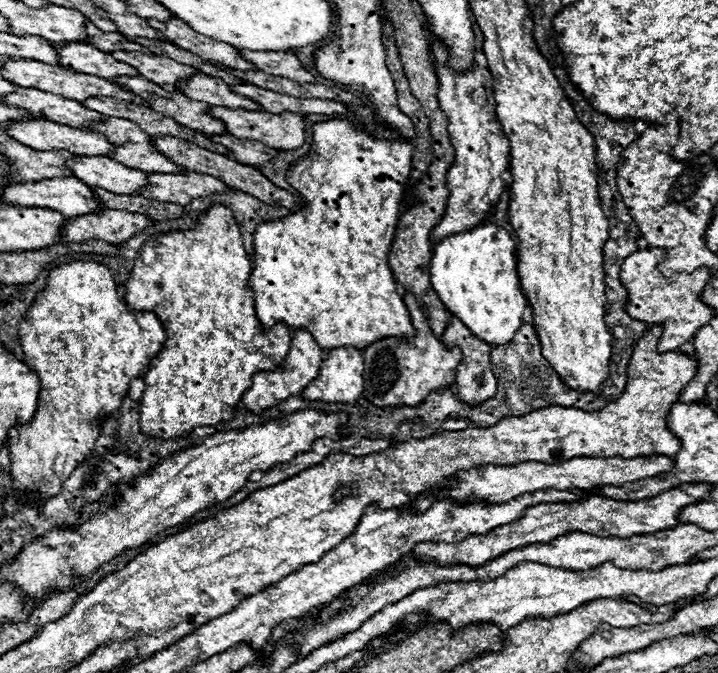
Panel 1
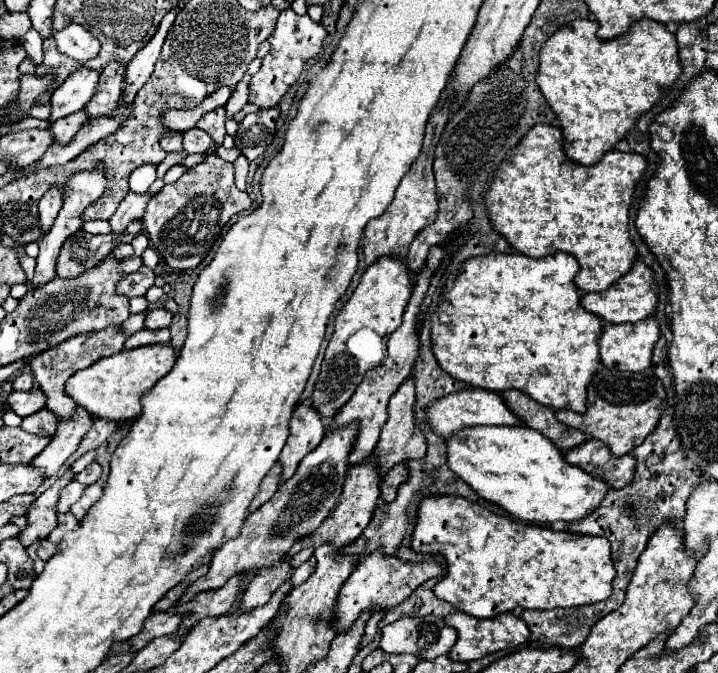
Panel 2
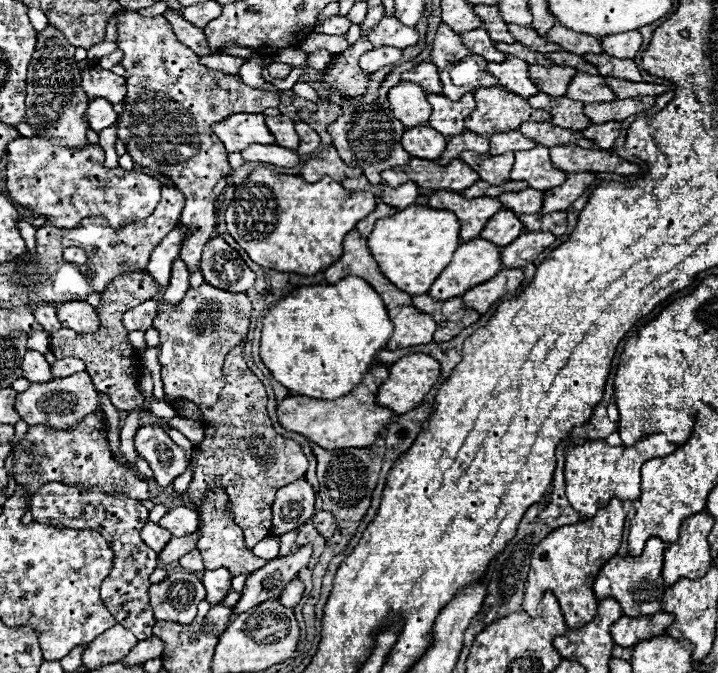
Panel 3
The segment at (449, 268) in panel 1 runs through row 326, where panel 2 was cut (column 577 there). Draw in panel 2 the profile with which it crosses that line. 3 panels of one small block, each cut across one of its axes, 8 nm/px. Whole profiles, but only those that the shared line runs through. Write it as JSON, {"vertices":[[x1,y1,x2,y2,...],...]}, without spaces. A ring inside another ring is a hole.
{"vertices":[[472,426,460,432,454,432,446,440,448,466,454,474,458,474,480,498,504,508,518,520,530,524,552,524,556,520,574,522,588,516,610,490,600,478,584,472,582,468,574,468,564,462,562,452,540,432,532,432,526,426]]}

